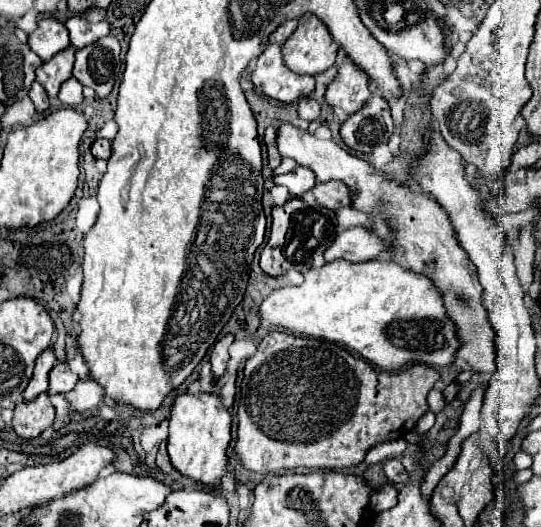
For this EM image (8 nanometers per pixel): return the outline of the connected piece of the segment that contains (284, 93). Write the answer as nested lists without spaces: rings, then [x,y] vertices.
[[[268,45],[258,57],[252,83],[258,91],[282,103],[294,103],[314,93],[314,77],[292,73],[284,65],[278,45]]]

